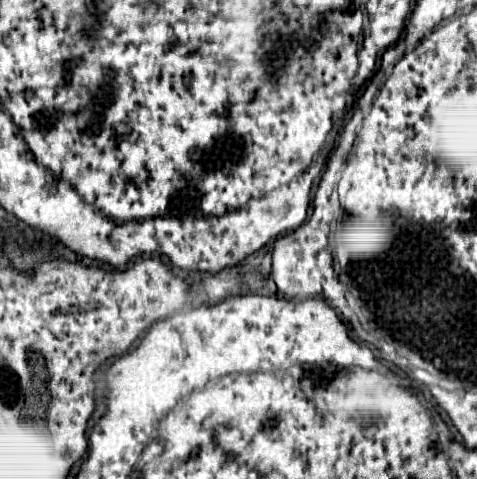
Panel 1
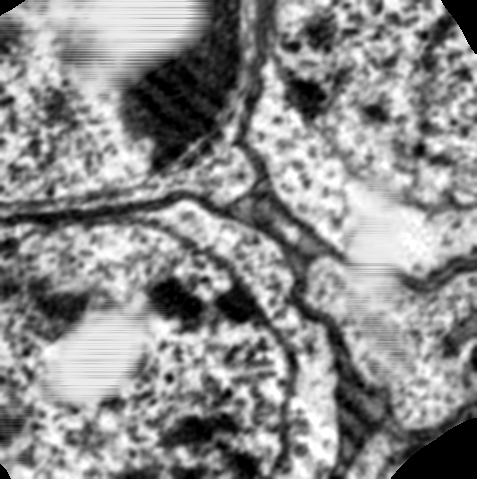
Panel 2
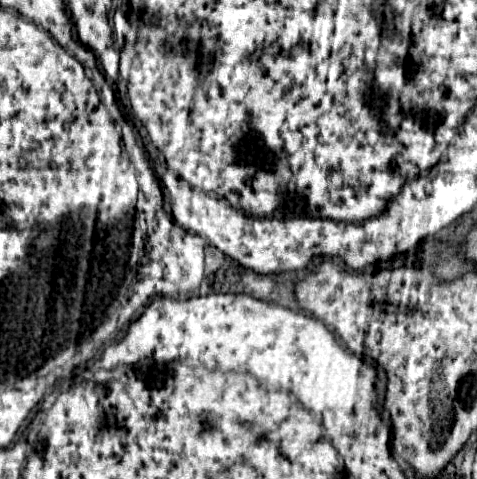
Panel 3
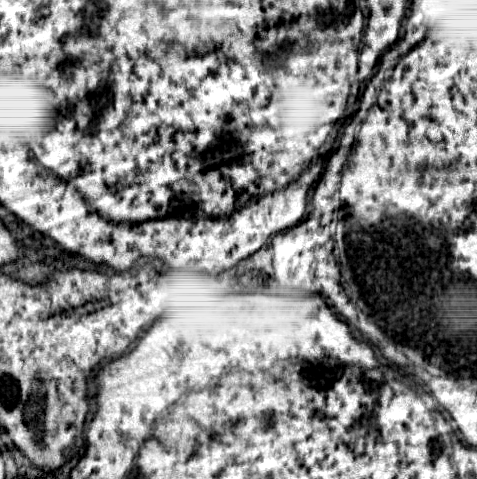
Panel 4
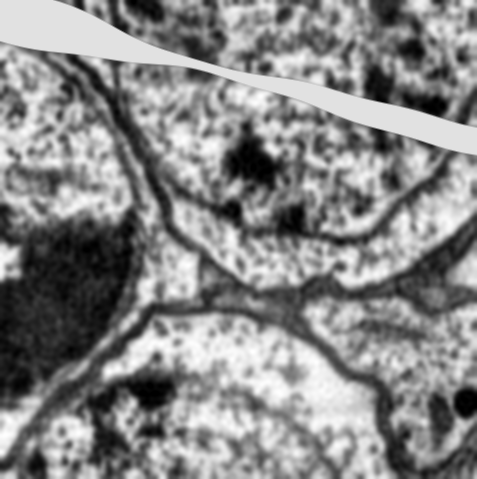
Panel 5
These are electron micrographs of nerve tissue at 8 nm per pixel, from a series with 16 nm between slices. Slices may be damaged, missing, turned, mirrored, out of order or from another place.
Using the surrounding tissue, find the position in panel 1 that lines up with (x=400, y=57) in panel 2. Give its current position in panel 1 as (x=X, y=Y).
(x=303, y=474)

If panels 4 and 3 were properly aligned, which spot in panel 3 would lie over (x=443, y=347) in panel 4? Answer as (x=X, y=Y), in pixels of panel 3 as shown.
(x=33, y=347)

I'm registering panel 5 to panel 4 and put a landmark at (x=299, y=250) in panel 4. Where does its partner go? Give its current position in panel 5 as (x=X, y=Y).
(x=174, y=264)

